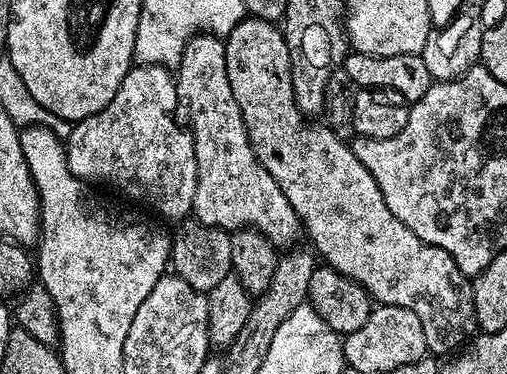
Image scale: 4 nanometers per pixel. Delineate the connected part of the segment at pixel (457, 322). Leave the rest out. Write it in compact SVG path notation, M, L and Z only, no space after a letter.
M246 18L223 41L227 79L235 94L239 114L243 114L247 138L267 174L275 178L287 202L291 202L295 214L301 219L304 235L309 235L310 242L314 244L312 247L316 255L320 259L322 256L325 259L322 261L328 267L339 270L339 274L359 282L359 286L363 286L363 290L367 290L378 305L390 304L411 310L411 314L423 322L425 346L434 357L445 358L456 353L470 339L469 332L478 331L470 277L463 275L447 250L423 242L411 230L407 230L407 226L403 226L403 222L399 222L391 210L387 210L387 202L383 202L383 194L375 178L371 178L371 170L367 170L367 166L355 158L352 147L346 141L340 140L324 123L306 122L303 119L292 89L287 42L276 23Z

